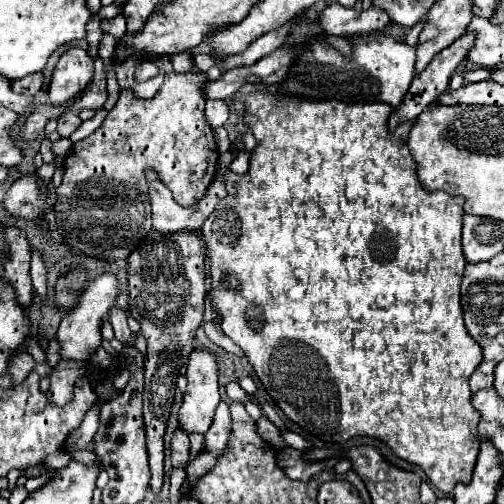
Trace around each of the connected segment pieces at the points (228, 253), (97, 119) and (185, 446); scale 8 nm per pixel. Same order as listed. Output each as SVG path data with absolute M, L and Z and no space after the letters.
M255 91L247 97L245 123L257 139L257 147L251 153L249 173L239 177L227 169L219 169L233 183L233 195L217 203L213 213L201 227L201 239L209 257L209 275L213 305L221 315L223 333L237 343L255 375L263 383L265 391L277 403L277 407L303 431L321 439L321 443L345 443L351 437L373 437L383 441L399 459L419 465L429 481L443 493L451 493L457 483L469 483L479 455L477 443L477 411L469 403L469 377L481 363L481 347L465 331L459 285L465 269L465 257L461 251L461 203L443 191L425 191L417 179L417 165L409 155L403 135L389 133L387 119L391 107L385 103L373 105L345 105L345 103L277 103L281 93Z
M99 109L89 121L83 121L79 127L77 127L77 131L69 137L73 143L77 143L77 141L81 141L83 137L87 137L87 135L91 135L101 123L103 123L103 119L107 117L107 111L105 109Z
M175 429L171 437L171 461L179 465L179 463L187 463L187 459L189 459L189 437L181 433L181 429Z

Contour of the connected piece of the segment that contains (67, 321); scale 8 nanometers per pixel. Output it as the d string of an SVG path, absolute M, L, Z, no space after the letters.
M111 273L99 275L95 281L89 283L77 305L63 317L59 329L57 329L57 339L61 341L61 359L63 361L77 361L85 363L89 355L101 345L101 321L109 319L109 307L115 305L117 297L117 285L119 279Z

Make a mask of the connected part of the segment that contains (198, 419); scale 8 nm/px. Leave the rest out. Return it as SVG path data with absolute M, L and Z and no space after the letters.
M195 347L189 353L189 361L187 361L187 391L185 391L185 399L179 411L179 427L185 433L205 433L211 423L213 423L213 415L217 409L217 403L221 401L219 395L219 383L217 383L217 357L203 349L203 347Z

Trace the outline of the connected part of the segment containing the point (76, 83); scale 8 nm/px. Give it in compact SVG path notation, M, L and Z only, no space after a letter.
M69 47L57 61L51 85L49 101L53 105L65 105L79 97L93 81L93 59L81 47Z

